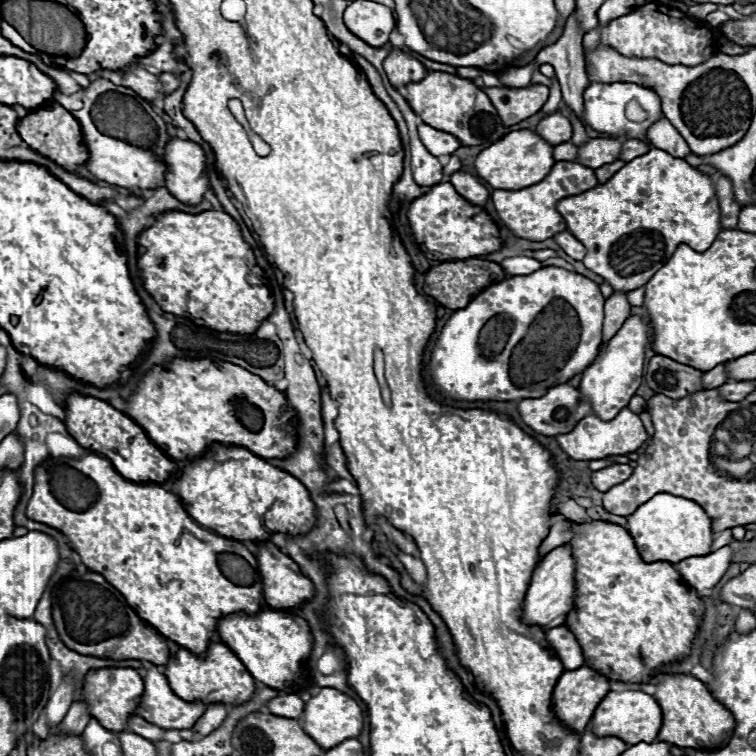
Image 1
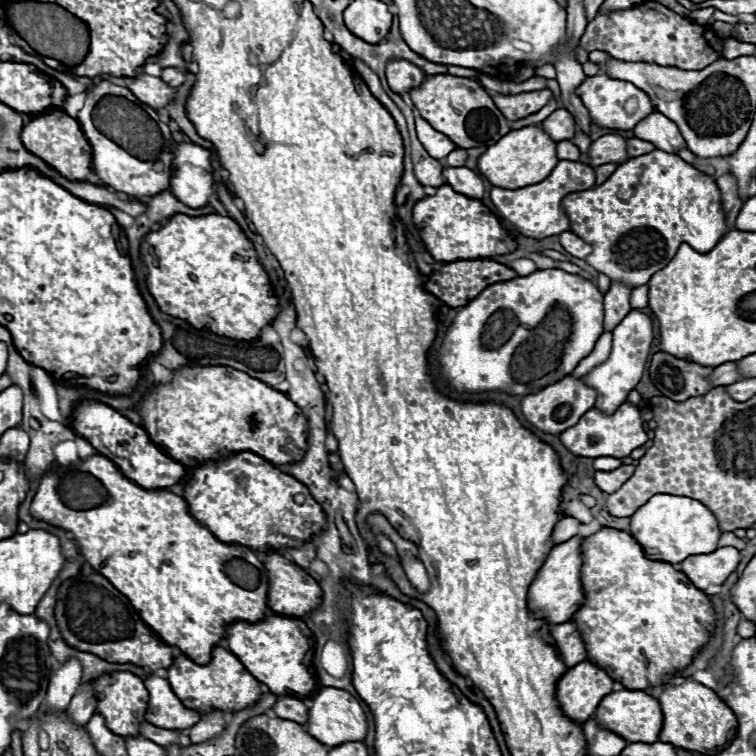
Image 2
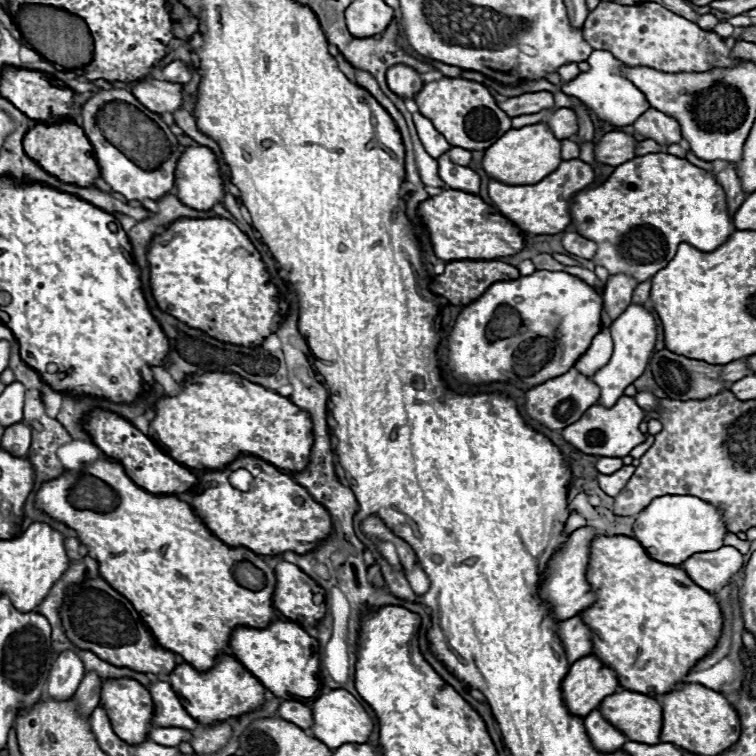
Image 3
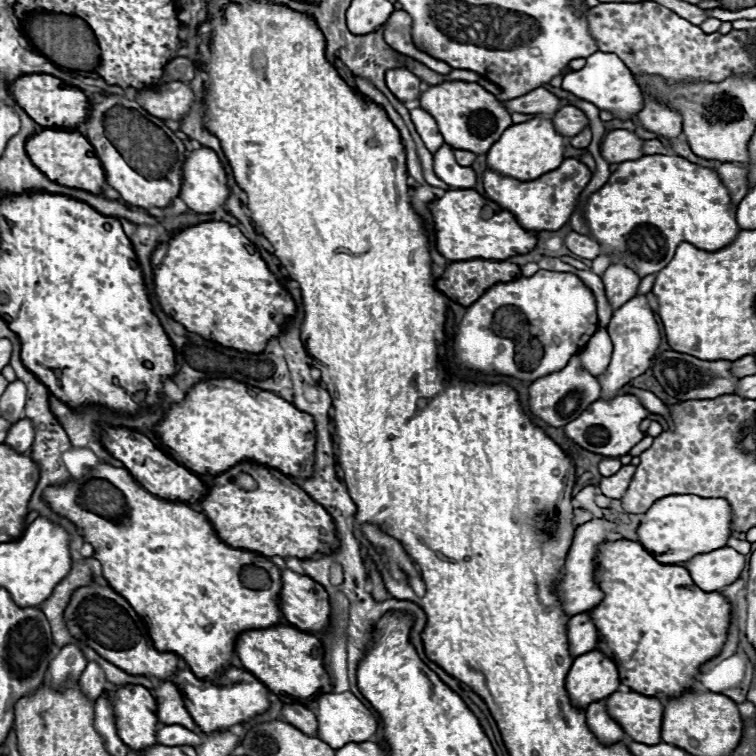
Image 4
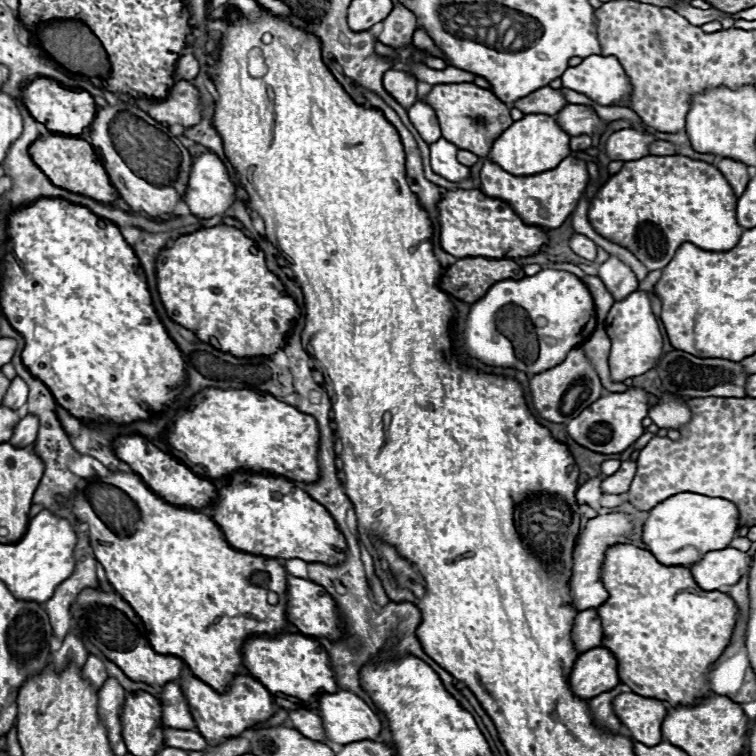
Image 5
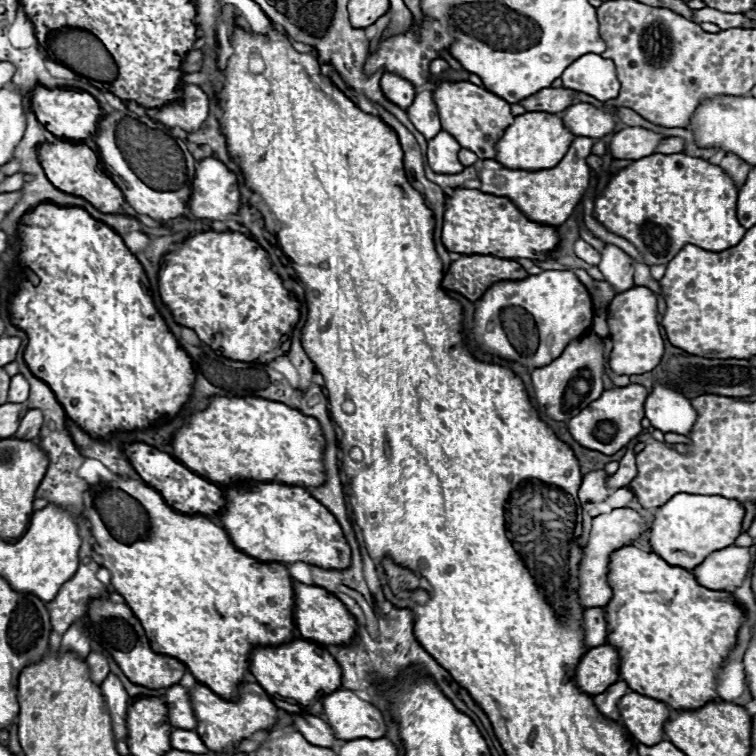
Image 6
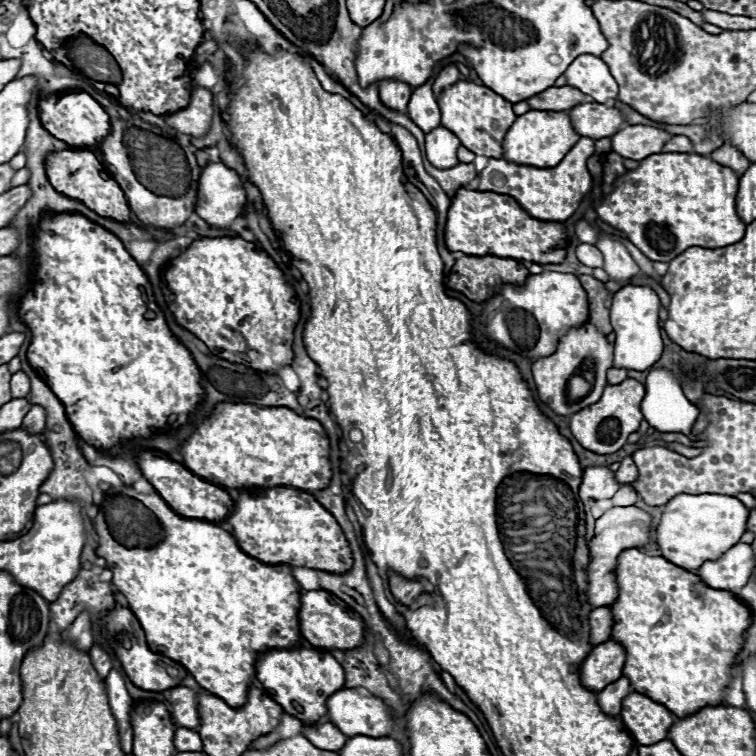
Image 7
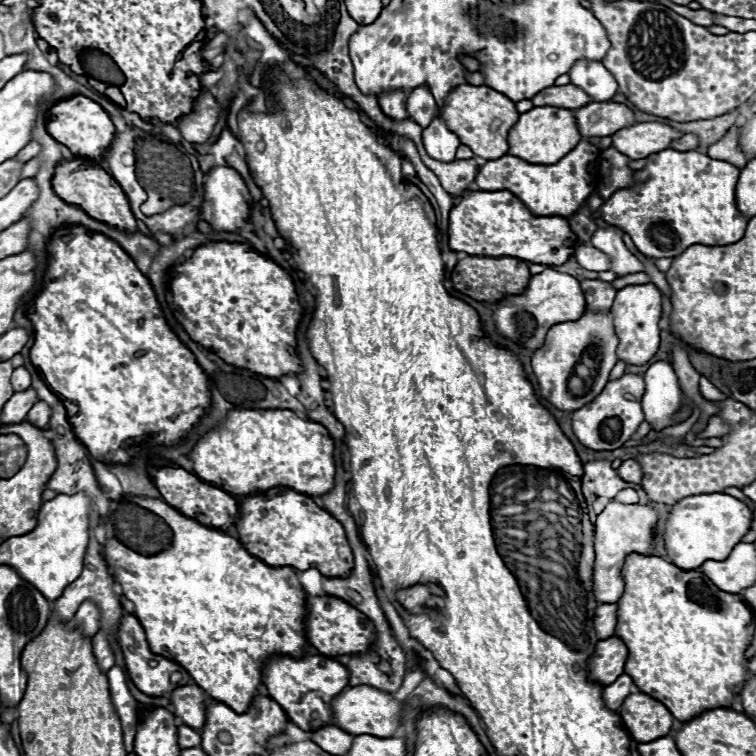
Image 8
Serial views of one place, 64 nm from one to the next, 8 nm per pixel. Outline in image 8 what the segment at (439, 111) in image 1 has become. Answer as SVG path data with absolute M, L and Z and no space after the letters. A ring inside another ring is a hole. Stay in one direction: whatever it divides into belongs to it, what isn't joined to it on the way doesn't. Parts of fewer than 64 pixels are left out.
M462 84L448 96L448 104L442 110L444 120L452 132L458 134L460 142L470 146L474 156L496 160L496 156L504 156L508 152L508 132L518 120L516 104L504 94L488 88L488 86L472 86Z

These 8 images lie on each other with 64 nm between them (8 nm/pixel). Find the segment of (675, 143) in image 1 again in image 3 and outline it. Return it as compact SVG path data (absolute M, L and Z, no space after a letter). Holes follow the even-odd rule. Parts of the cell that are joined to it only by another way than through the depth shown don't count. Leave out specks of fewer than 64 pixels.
M648 108L636 122L634 122L636 132L644 134L650 140L656 140L658 144L674 144L680 142L680 124L676 118L656 110L656 108Z

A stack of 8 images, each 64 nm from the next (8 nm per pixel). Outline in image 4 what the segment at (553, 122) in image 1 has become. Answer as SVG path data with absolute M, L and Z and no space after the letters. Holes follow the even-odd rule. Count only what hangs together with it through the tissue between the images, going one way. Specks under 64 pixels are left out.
M562 106L552 116L552 120L556 120L556 128L560 128L560 132L564 132L564 136L568 136L568 138L576 136L578 132L582 132L584 128L590 126L586 114L576 106Z

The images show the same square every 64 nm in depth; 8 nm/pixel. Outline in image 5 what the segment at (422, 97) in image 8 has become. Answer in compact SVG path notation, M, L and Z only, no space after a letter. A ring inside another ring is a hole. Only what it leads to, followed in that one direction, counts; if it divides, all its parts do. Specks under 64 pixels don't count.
M422 98L416 100L414 106L408 108L408 116L410 116L410 122L416 126L416 130L420 132L420 136L432 144L440 138L440 126L438 126L438 118L432 110L432 106L428 106Z

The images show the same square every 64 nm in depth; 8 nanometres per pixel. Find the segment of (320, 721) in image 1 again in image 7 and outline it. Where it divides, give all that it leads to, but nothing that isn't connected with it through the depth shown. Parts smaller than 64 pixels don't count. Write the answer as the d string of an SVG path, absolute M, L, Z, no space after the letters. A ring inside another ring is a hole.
M342 688L328 698L328 718L348 738L382 738L392 732L392 716L382 698L362 696L356 688Z

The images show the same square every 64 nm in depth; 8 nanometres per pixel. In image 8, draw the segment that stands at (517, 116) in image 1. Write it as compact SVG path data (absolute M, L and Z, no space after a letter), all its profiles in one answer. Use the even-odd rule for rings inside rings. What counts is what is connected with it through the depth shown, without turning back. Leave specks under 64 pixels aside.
M566 84L566 86L550 86L544 88L542 92L538 92L532 102L536 104L556 104L560 108L582 108L586 104L590 104L594 98L590 98L584 90L580 90L574 84Z

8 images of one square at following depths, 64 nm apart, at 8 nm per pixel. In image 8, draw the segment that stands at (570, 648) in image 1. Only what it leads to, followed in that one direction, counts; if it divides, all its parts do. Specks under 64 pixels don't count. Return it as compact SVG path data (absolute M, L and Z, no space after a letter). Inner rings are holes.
M600 604L596 610L596 618L594 618L594 626L596 626L596 634L600 640L606 640L614 634L616 630L616 622L618 622L618 606L616 604Z

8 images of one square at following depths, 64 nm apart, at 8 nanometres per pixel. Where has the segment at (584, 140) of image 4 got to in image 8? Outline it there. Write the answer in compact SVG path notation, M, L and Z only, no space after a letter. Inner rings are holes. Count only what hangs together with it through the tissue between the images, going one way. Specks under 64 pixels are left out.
M580 142L570 154L566 154L556 164L530 164L526 160L506 154L498 160L488 160L478 170L476 184L480 186L480 190L486 190L486 192L510 190L536 216L570 216L582 206L582 202L592 192L592 178L586 166L588 166L588 160L596 156L596 152L598 152L596 146L588 142ZM558 184L560 188L546 188L546 186L558 186Z

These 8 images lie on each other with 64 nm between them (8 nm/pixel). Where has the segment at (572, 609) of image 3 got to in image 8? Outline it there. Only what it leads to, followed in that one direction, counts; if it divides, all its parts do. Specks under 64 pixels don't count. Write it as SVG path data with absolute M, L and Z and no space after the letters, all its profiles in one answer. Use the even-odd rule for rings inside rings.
M612 500L596 518L596 564L594 564L594 596L602 604L614 604L624 594L622 566L630 554L652 554L654 528L658 524L658 512L650 504L622 504Z

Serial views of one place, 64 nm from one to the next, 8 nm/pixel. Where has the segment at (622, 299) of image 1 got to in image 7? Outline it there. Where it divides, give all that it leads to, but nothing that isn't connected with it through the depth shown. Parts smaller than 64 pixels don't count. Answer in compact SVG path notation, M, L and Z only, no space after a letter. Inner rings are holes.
M600 234L596 248L604 254L604 270L608 272L610 280L628 280L640 272L638 264L620 240Z

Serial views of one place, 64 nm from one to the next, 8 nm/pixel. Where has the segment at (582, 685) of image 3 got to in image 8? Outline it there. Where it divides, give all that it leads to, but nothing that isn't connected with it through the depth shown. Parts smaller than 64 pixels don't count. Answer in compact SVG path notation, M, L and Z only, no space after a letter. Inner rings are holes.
M606 638L596 644L596 652L590 658L590 676L598 684L612 684L620 674L624 674L624 664L628 658L626 644L618 638Z

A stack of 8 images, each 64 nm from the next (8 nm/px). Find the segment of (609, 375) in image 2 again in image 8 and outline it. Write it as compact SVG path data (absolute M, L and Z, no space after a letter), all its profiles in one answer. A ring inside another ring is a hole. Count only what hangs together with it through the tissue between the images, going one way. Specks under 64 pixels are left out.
M632 284L624 286L618 290L614 304L614 324L616 324L616 334L620 338L618 344L618 360L624 360L628 364L646 364L652 360L652 356L658 350L660 344L660 314L662 314L662 294L654 284Z

